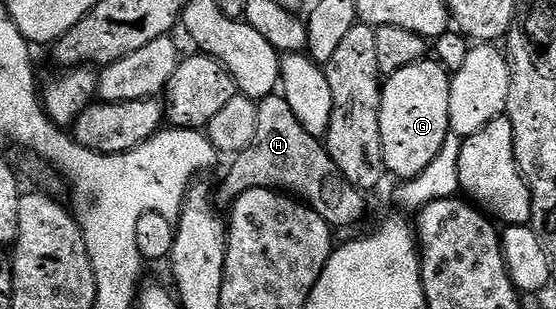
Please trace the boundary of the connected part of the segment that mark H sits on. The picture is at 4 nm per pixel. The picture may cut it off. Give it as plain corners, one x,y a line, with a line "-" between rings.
281,93
258,100
257,133
253,133
250,145
230,163
231,168
223,179
223,195
227,201
238,199
250,187
289,189
294,198
313,208
333,229
353,226
367,211
364,192
345,181
341,169
333,165
326,146
316,136
305,133

